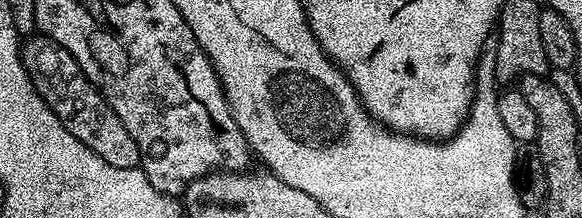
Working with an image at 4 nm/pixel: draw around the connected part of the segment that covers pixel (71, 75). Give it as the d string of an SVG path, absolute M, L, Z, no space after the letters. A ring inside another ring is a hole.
M35 34L22 45L21 51L23 65L37 94L41 94L49 110L57 114L57 118L65 126L65 130L73 134L73 138L85 142L85 146L89 146L93 154L105 158L109 166L140 167L141 157L137 142L133 142L121 118L113 114L109 102L105 102L103 95L88 82L87 76L73 58L73 54L69 54L69 50L65 50L56 40L51 40L48 36Z

